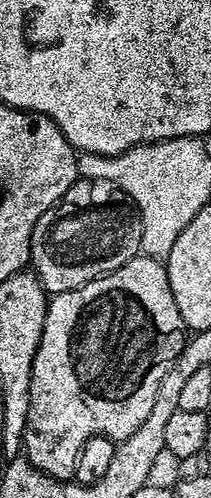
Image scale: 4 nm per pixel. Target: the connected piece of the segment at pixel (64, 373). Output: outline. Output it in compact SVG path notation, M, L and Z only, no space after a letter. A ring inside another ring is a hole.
M141 254L130 262L118 266L118 270L107 272L105 276L99 276L97 280L86 282L80 288L55 293L48 301L46 322L42 326L42 338L38 350L34 354L34 366L30 374L29 427L24 431L23 455L34 467L47 473L48 476L65 482L71 481L76 474L76 463L80 457L80 451L87 440L102 436L105 440L119 442L130 438L130 434L134 434L134 430L138 430L138 426L150 415L150 410L154 410L154 398L158 394L158 386L162 386L162 377L166 375L166 370L170 370L174 358L178 358L178 354L182 354L185 339L186 329L182 322L182 314L178 314L178 302L174 302L174 294L170 290L168 269L165 261L155 256Z

